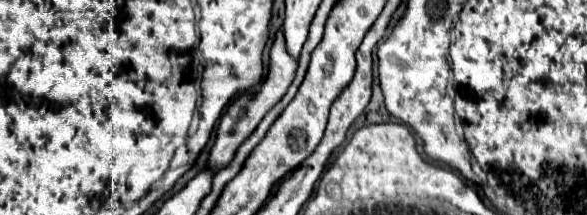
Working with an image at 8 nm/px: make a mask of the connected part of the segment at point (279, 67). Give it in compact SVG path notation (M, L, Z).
M279 31L277 33L277 39L275 39L275 45L271 49L271 63L269 63L269 75L267 79L263 81L261 85L261 91L257 93L245 93L241 95L229 109L227 113L223 115L221 123L219 123L219 129L217 129L217 139L211 147L211 155L209 155L209 167L213 173L217 173L219 169L227 167L231 157L235 157L235 149L239 149L239 145L255 131L255 127L259 125L259 121L265 117L265 113L269 109L273 109L281 99L283 95L287 93L293 77L295 77L295 69L297 69L297 61L293 57L287 55L285 47L283 47L283 33Z

